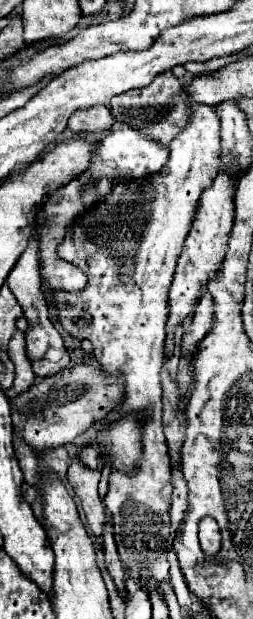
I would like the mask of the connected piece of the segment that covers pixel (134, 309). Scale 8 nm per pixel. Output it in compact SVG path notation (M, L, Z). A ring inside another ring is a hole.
M190 100L190 118L180 134L170 142L170 160L166 168L162 168L156 176L142 180L138 186L120 184L114 188L92 212L86 212L84 218L68 232L66 240L58 248L58 258L72 262L88 276L88 286L78 294L54 292L54 304L58 308L58 318L62 326L76 338L88 338L94 346L94 358L102 366L108 376L124 376L124 398L114 408L116 418L138 416L142 430L142 460L134 474L126 474L120 470L110 472L108 494L104 496L106 510L112 514L114 522L114 538L118 546L118 554L136 580L156 578L160 584L168 580L168 560L166 560L166 538L170 534L170 456L164 438L162 424L162 388L160 388L160 368L164 362L164 326L168 318L168 288L172 282L172 274L176 268L176 260L184 246L184 236L190 232L196 204L200 192L214 180L218 170L220 156L220 118L216 116L216 106L196 104ZM88 310L92 314L92 322L88 326L76 326L74 318Z

